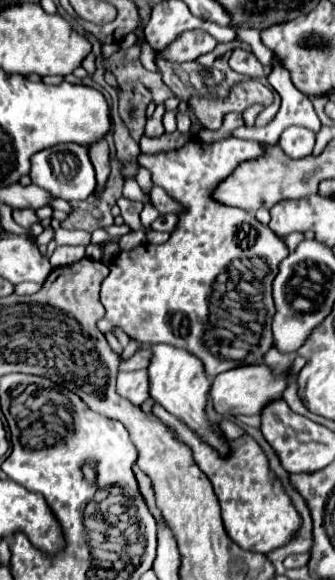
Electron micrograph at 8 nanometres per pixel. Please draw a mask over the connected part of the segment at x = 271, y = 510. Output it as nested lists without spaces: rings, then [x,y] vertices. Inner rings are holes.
[[[153,403],[151,413],[171,429],[171,433],[175,435],[177,441],[185,443],[191,449],[195,463],[211,479],[215,495],[221,505],[223,525],[225,525],[227,535],[231,537],[231,541],[235,541],[241,549],[267,555],[275,549],[291,543],[297,537],[297,533],[301,529],[301,517],[299,517],[297,509],[293,507],[291,497],[285,493],[281,481],[271,471],[269,459],[265,457],[263,449],[257,445],[257,441],[253,437],[245,435],[237,441],[229,441],[231,457],[221,459],[215,449],[205,445],[195,433],[189,431],[189,428],[181,423],[180,419],[171,415],[161,405]]]

